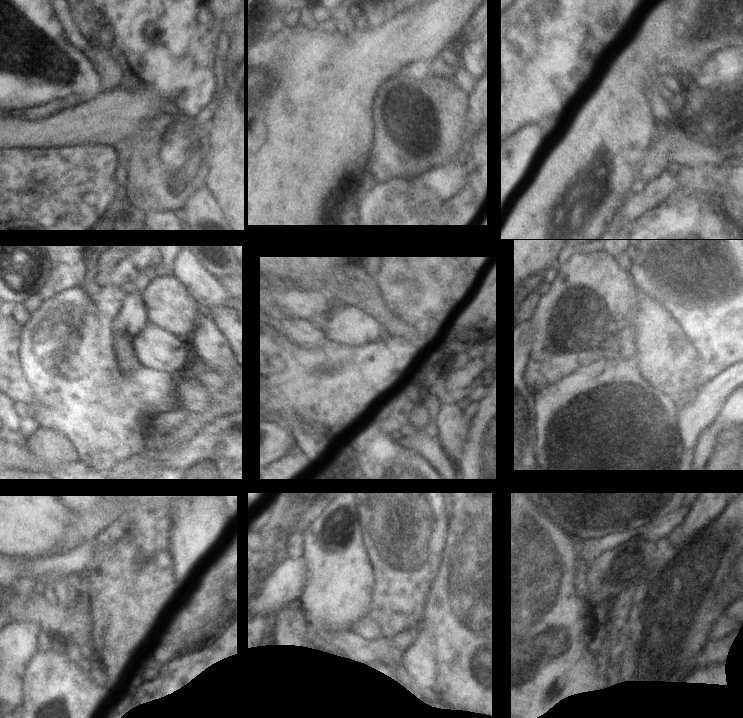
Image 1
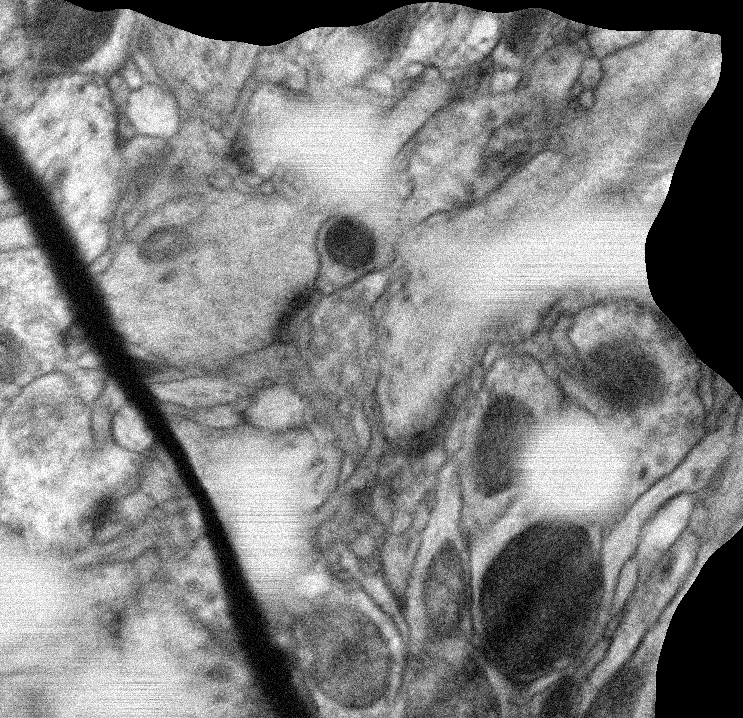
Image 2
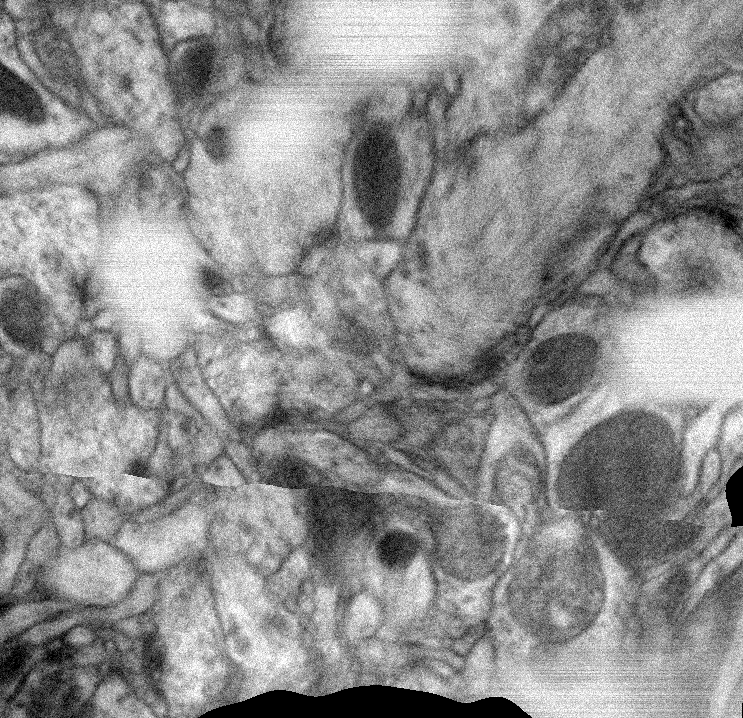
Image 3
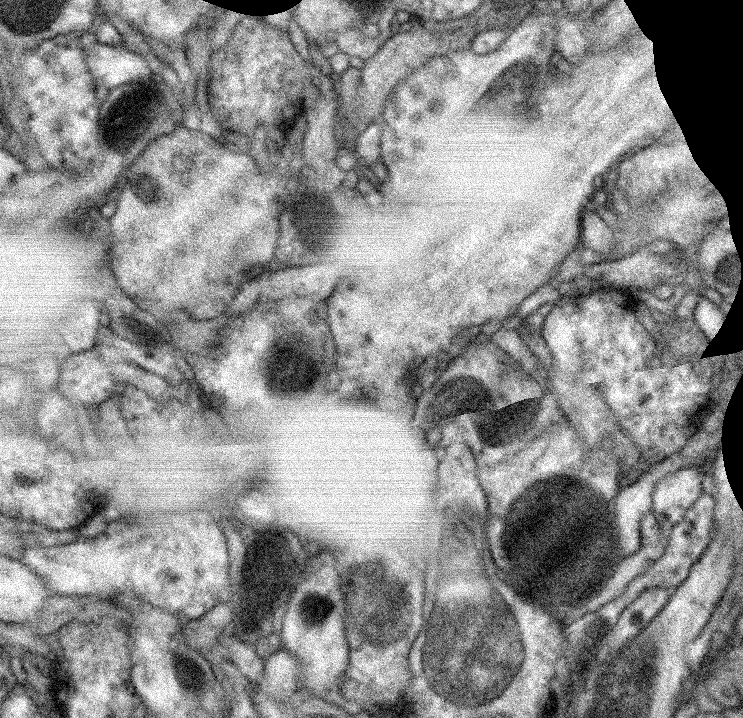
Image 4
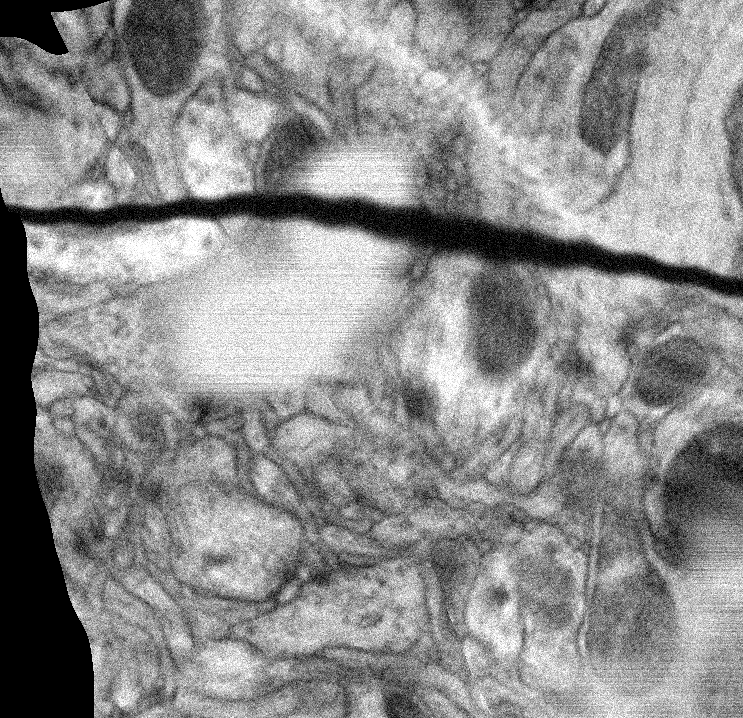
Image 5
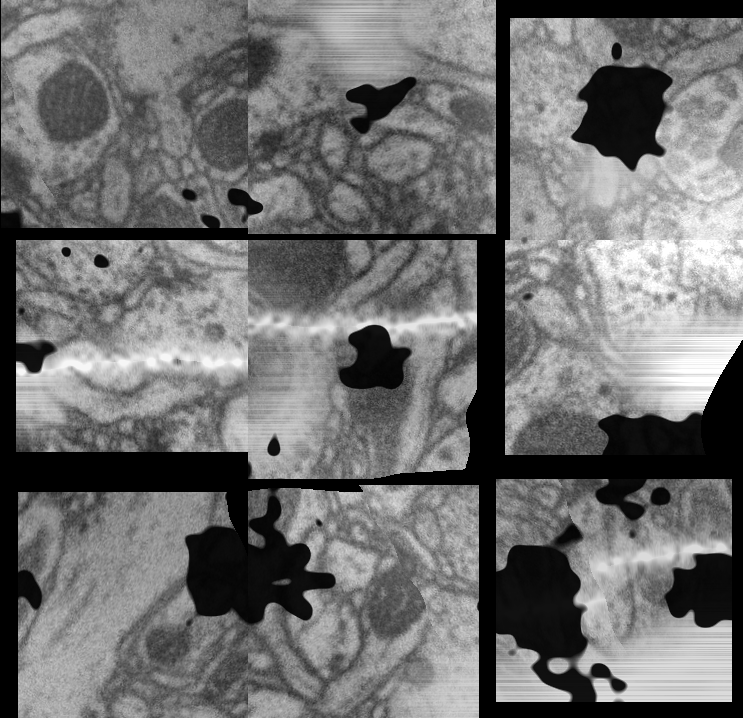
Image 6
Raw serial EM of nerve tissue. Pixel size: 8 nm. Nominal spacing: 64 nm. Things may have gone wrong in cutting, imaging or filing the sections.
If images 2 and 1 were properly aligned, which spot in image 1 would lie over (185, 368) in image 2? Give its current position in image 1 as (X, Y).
(268, 275)

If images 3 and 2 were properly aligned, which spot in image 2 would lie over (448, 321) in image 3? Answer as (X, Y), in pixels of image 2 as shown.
(423, 343)

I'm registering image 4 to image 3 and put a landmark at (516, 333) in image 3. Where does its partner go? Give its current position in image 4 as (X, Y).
(437, 358)

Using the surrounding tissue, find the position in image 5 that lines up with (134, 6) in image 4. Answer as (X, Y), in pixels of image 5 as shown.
(269, 42)

